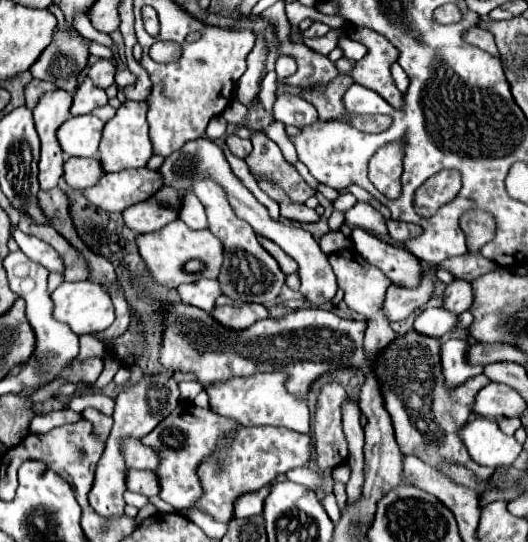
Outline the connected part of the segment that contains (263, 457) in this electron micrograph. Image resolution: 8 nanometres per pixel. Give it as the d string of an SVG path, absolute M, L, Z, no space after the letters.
M240 427L230 445L222 443L218 451L198 467L204 495L196 507L220 521L230 521L236 497L272 483L280 473L308 465L312 455L314 449L310 435L302 435L284 427Z

